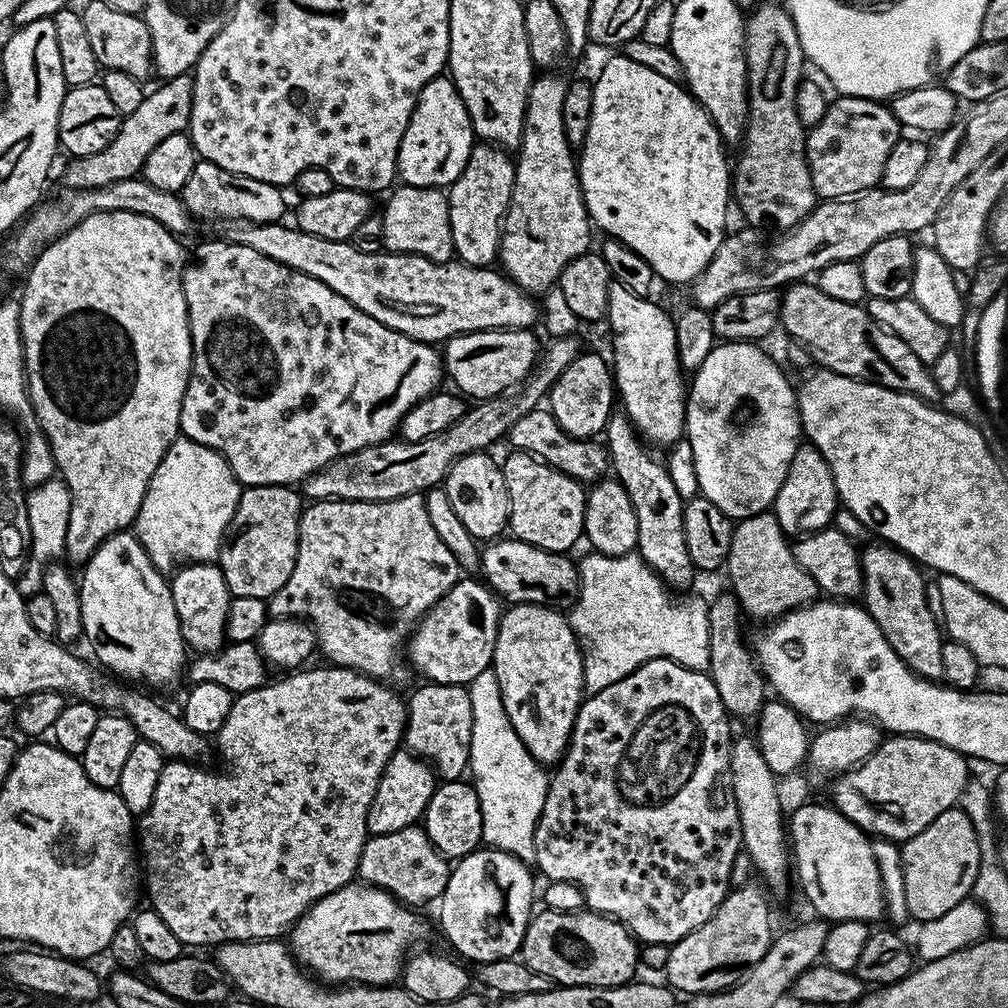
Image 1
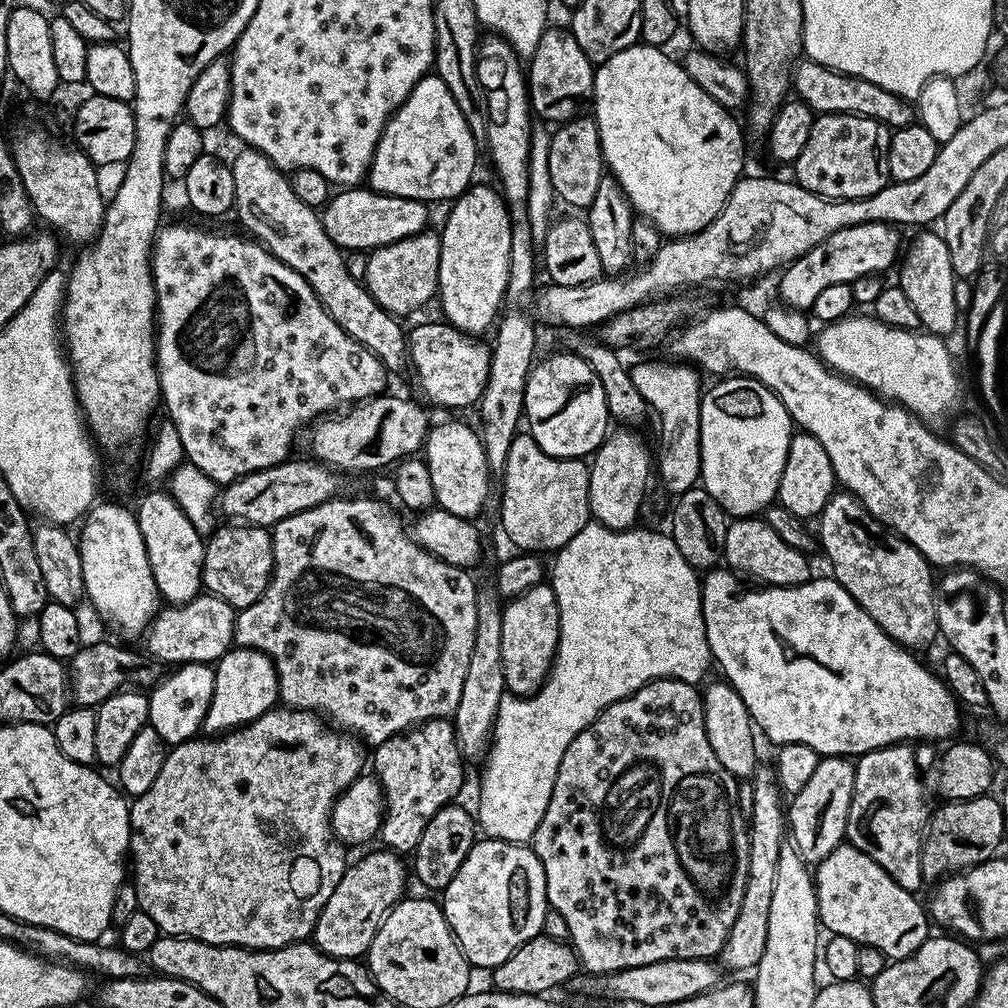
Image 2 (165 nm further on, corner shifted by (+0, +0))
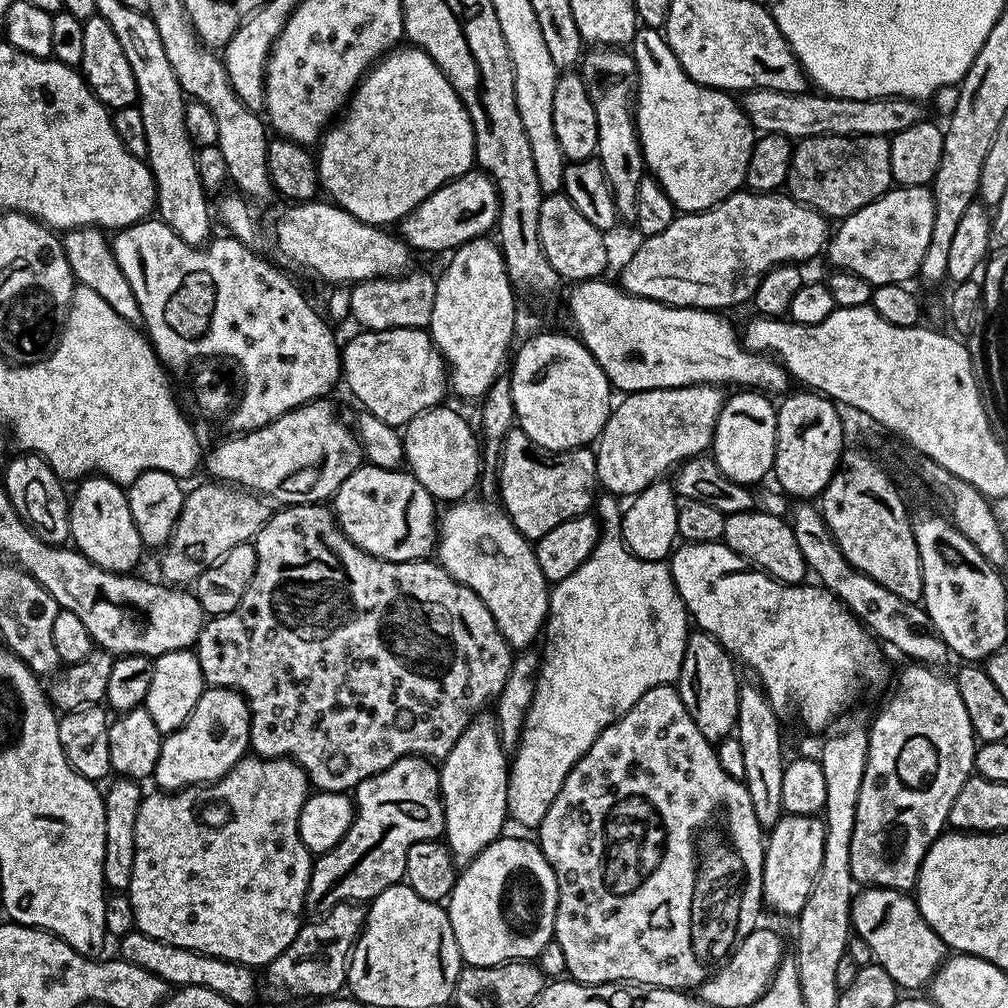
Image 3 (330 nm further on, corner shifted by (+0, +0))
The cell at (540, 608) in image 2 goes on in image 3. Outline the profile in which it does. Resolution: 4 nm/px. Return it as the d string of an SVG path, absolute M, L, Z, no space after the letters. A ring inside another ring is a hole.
M472 499L453 503L445 512L443 509L438 524L438 563L482 598L513 650L531 649L548 622L549 582L538 566L535 547L512 525L508 513L495 503Z

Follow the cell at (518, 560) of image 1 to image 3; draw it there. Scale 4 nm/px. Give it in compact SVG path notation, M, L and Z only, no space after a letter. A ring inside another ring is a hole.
M365 463L358 470L354 470L350 474L350 478L346 478L346 482L342 482L342 486L330 501L330 507L345 536L354 541L363 552L369 552L371 556L377 556L390 562L410 562L431 557L437 547L437 501L432 499L426 486L422 486L422 482L418 482L418 478L412 476L411 471L376 468L372 464Z

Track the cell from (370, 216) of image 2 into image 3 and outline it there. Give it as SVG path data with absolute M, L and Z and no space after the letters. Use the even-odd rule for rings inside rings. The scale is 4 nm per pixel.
M469 170L430 194L398 224L398 235L409 248L420 252L451 253L466 242L487 237L500 217L500 195L494 182L482 171Z

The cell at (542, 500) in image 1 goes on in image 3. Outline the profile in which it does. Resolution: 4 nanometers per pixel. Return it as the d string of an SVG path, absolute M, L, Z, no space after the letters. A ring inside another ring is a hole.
M519 426L512 427L506 434L500 454L498 500L512 520L512 525L530 542L541 540L550 534L550 530L554 530L554 526L562 526L562 522L570 518L585 515L593 507L597 495L596 453L591 447L574 448L570 452L548 452L545 448L539 448Z

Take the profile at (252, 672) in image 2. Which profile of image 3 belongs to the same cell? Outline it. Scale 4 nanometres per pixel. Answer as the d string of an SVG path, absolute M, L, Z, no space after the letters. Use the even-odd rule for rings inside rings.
M205 687L188 721L163 737L154 773L155 787L165 792L178 792L182 788L221 780L249 751L251 721L252 711L241 692L233 688Z

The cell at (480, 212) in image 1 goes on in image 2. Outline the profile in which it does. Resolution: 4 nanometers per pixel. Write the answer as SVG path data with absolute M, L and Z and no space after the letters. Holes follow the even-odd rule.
M473 183L464 193L451 201L444 229L439 229L440 269L438 278L438 301L444 311L443 319L452 327L465 334L484 334L497 323L498 313L504 302L504 291L510 274L510 238L512 237L512 218L509 205L495 187L488 184Z

